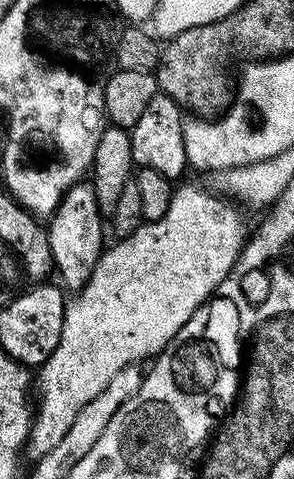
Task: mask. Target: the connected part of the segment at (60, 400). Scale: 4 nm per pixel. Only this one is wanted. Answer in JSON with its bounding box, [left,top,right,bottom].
[26,187,246,460]

